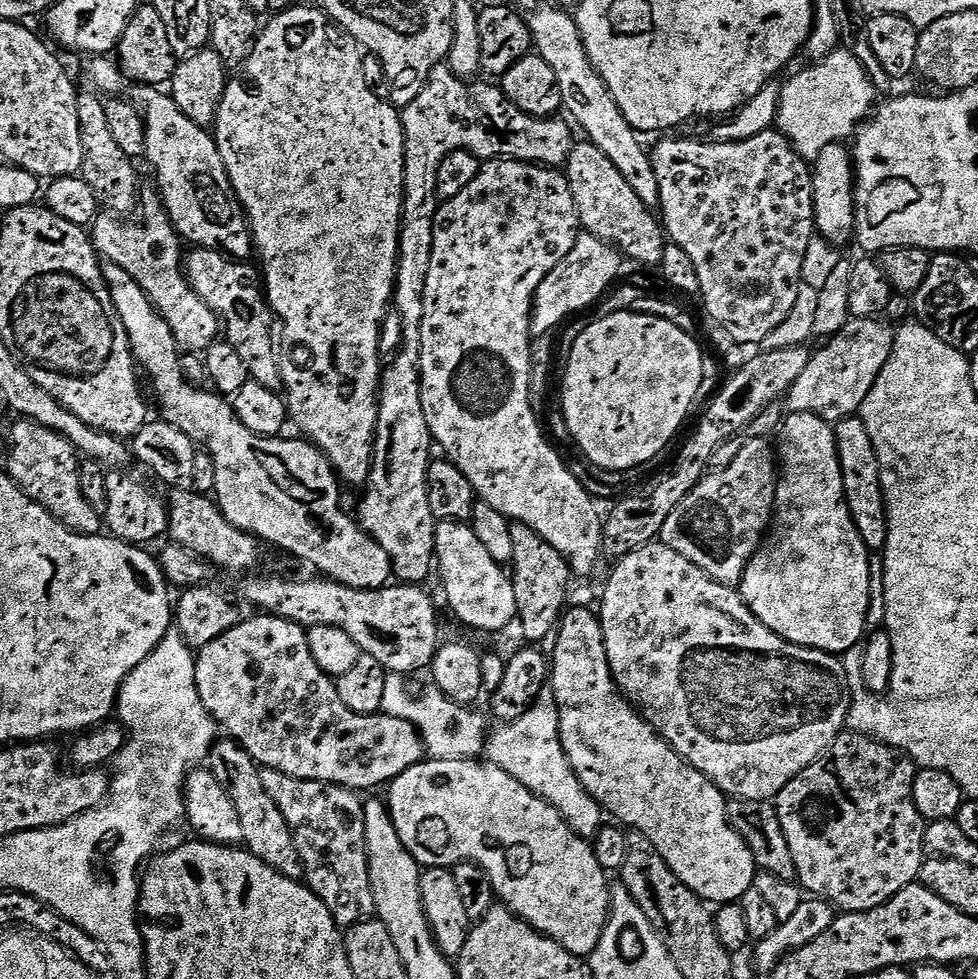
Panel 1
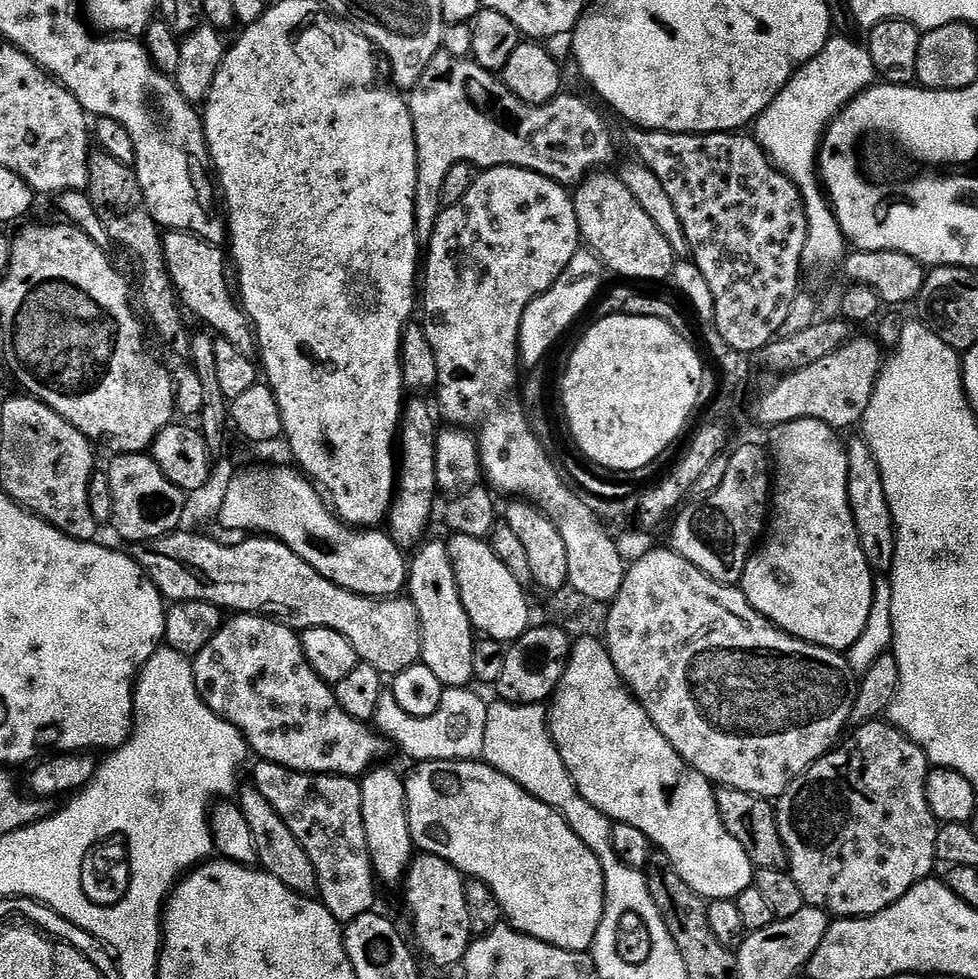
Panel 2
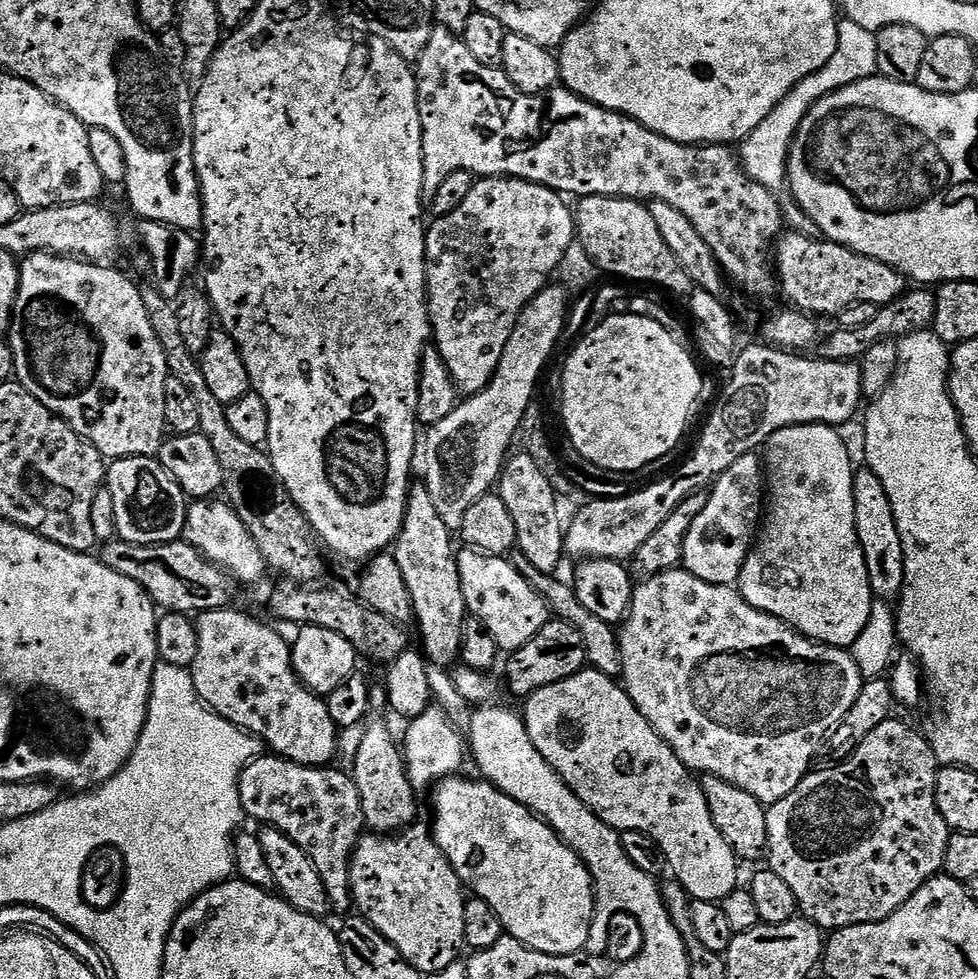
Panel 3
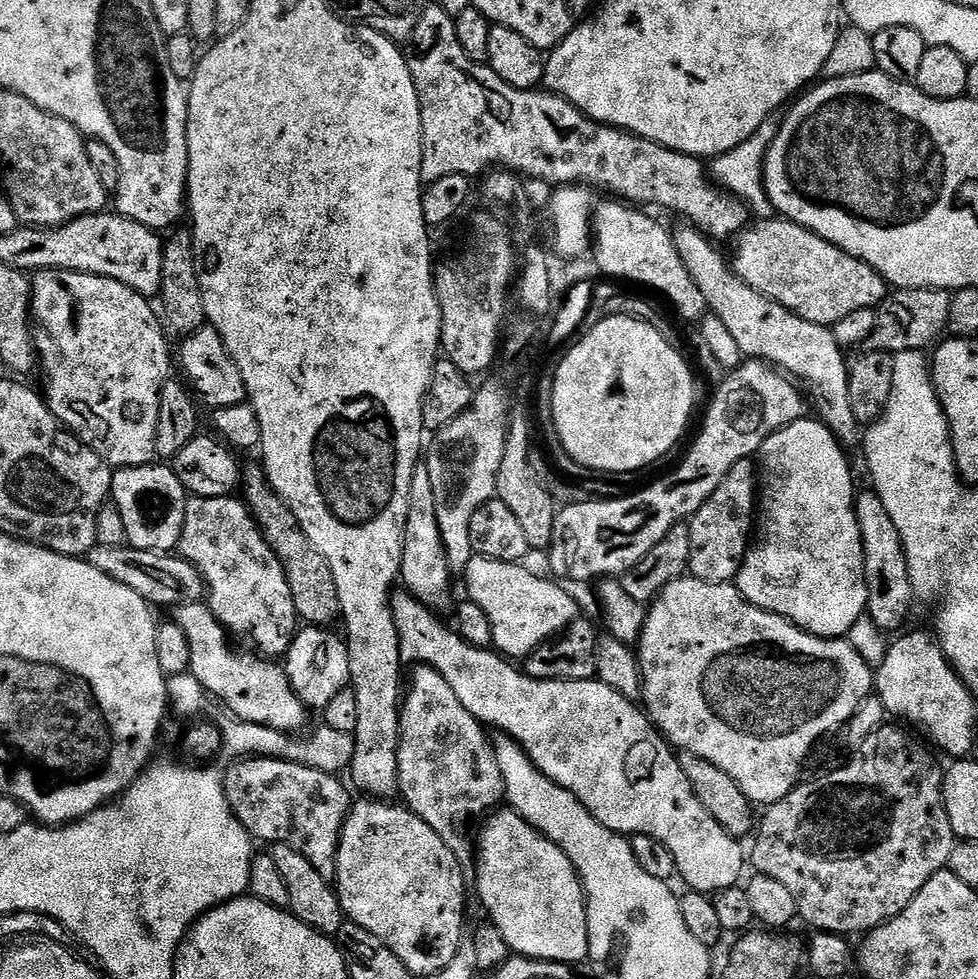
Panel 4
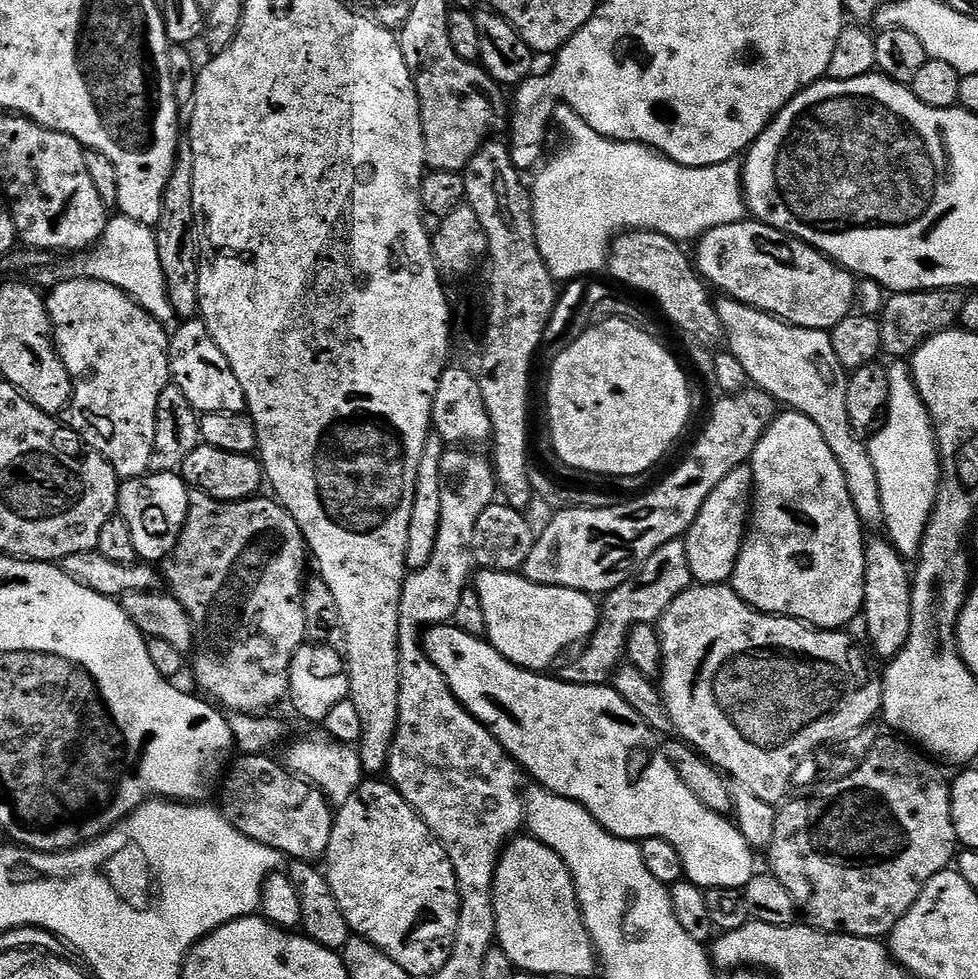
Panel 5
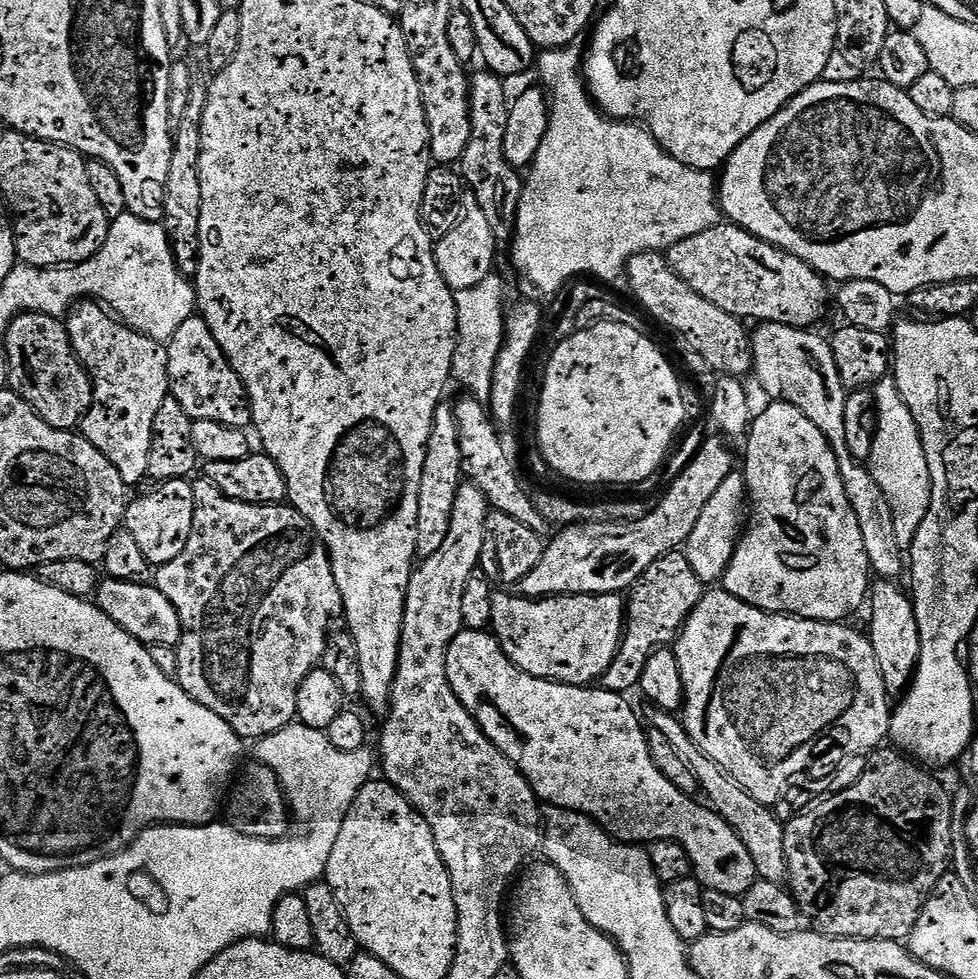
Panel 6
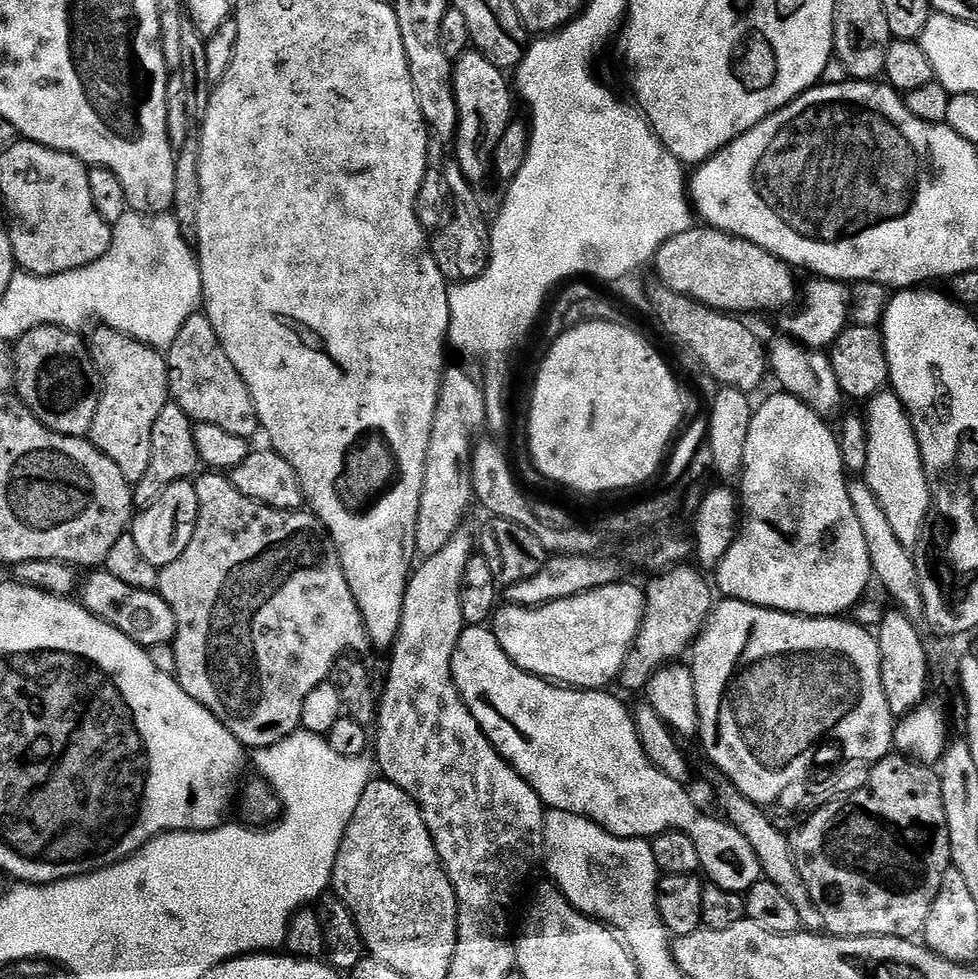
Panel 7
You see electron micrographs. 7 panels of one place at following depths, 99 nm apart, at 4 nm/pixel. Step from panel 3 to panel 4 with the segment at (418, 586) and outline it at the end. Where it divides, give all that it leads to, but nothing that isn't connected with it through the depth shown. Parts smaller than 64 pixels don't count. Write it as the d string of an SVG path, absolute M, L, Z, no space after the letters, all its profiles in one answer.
M418 466L410 482L410 510L406 518L400 580L426 607L441 610L448 604L448 591L452 588L454 573L448 566L448 555L442 542L442 530L438 530L438 506L434 504L434 485L430 483L430 470Z

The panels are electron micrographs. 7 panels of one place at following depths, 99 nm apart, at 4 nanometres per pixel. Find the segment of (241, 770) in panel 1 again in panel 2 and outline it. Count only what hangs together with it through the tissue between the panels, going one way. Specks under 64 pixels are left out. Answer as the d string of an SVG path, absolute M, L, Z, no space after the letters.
M251 782L245 784L245 788L243 785L239 789L238 803L240 813L246 818L250 831L254 833L254 846L260 859L259 867L274 878L278 878L282 886L290 886L290 890L294 890L299 896L312 896L316 892L316 875L314 866L310 866L310 858L306 858L306 850L302 850L298 838L290 834L290 826L286 826L286 822L282 822L274 806L270 806L270 802L262 798L256 785Z

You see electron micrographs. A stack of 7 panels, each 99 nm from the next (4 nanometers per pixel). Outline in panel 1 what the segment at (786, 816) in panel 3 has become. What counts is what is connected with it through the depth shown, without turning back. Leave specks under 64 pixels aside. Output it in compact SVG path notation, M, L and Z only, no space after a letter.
M845 730L836 737L836 741L830 745L828 751L819 760L816 760L810 766L806 766L806 770L802 770L797 774L775 796L776 813L782 822L782 828L786 834L787 841L790 842L790 852L794 854L798 883L805 893L811 894L817 900L827 900L829 904L835 906L841 913L869 912L878 906L882 906L888 900L895 898L906 886L919 881L920 871L924 868L926 859L924 854L924 830L926 821L920 815L918 806L914 806L914 798L912 797L914 778L917 771L918 765L905 752L899 752L897 748L892 748L889 744L884 744L881 740L864 736L860 732Z

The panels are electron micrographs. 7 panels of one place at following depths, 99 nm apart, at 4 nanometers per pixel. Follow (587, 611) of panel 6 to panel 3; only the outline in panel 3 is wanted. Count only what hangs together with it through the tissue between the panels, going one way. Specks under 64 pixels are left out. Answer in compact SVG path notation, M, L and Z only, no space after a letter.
M461 547L456 554L458 578L462 582L462 598L465 609L475 619L480 620L494 634L494 642L508 654L517 652L550 619L548 603L536 593L534 586L518 574L511 559L503 556L487 556L474 548Z

